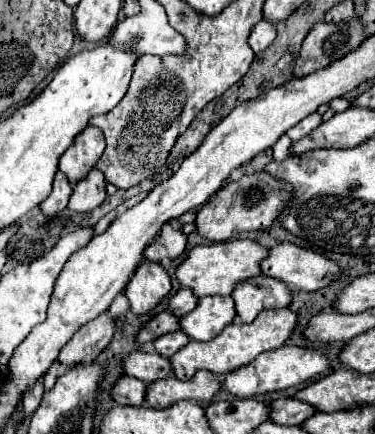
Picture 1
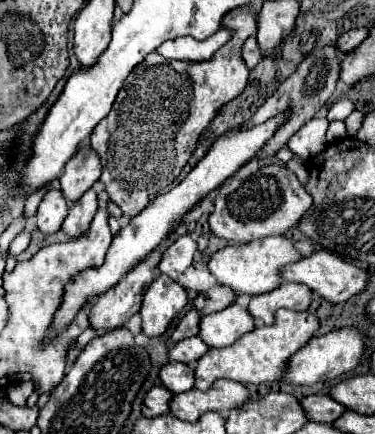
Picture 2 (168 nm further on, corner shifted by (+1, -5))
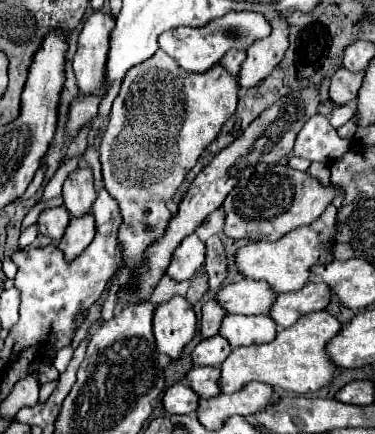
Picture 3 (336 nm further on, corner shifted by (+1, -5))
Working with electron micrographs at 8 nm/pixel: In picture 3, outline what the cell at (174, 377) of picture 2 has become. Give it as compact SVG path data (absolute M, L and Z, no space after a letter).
M196 366L188 372L190 388L196 390L202 398L212 398L220 394L220 386L216 386L216 378L220 378L220 368L214 366Z

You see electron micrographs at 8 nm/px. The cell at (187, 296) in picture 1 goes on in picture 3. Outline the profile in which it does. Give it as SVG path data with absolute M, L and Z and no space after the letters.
M252 278L232 282L218 292L218 302L230 314L268 314L274 300L276 292L272 286Z

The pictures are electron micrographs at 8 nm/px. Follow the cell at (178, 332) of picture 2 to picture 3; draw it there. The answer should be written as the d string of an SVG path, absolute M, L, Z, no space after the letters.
M206 302L204 308L202 308L202 338L210 338L210 336L216 336L218 334L222 318L226 316L228 312L216 302Z

